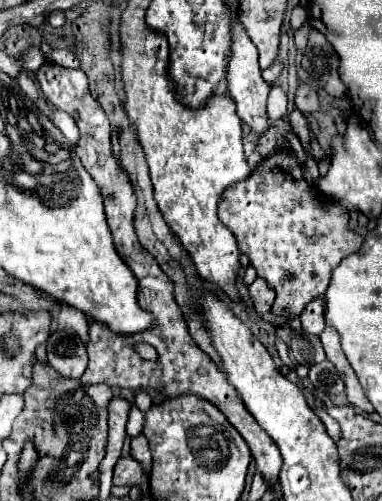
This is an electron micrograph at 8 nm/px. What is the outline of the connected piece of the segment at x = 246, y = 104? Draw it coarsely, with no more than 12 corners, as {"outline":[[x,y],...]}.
{"outline":[[239,23],[227,65],[237,115],[259,137],[279,121],[265,113],[271,85]]}

